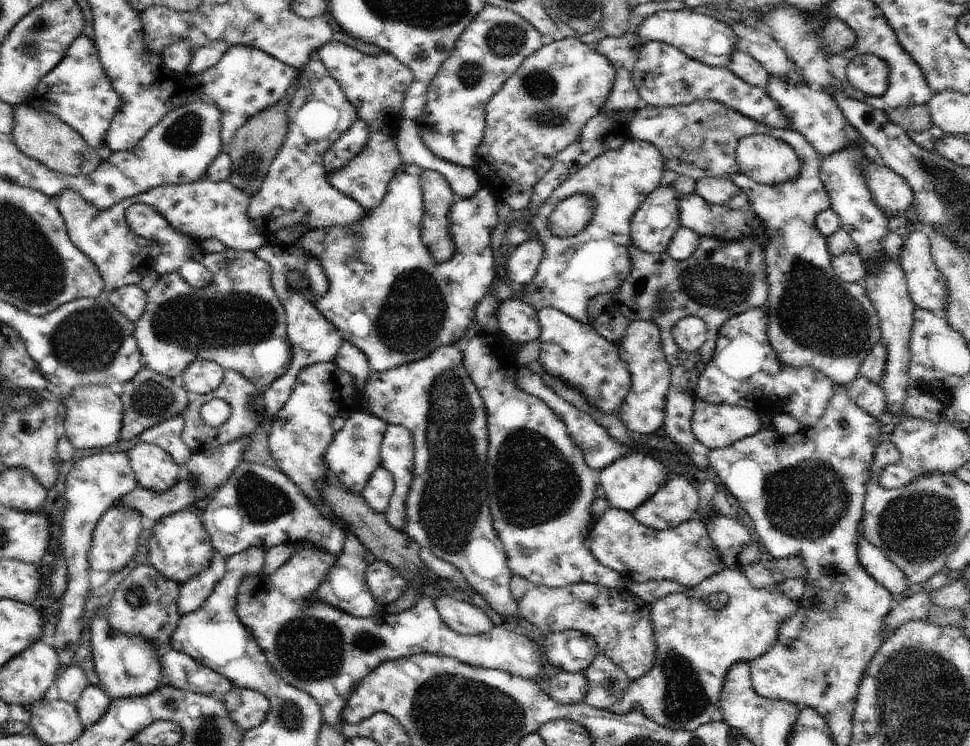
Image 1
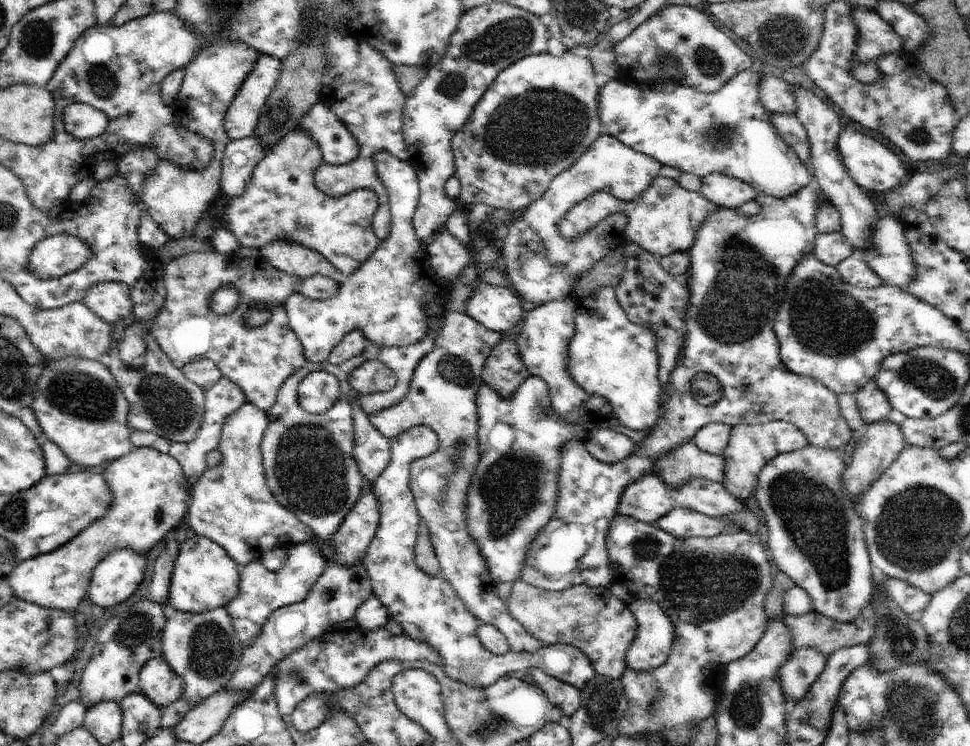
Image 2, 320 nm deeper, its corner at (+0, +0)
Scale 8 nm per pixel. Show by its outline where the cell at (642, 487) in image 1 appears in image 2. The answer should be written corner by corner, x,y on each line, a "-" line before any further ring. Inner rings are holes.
652,471
625,488
617,514
634,517
640,522
654,525
672,509
690,509
709,517
727,517
728,513
739,513
739,510
746,509
746,506
728,494
721,482
694,477
683,482
679,487
672,488
656,471

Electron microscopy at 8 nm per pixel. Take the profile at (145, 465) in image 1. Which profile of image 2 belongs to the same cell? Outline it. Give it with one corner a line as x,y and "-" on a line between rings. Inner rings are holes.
135,447
132,452
113,460
102,474
113,494
107,514
97,518
64,546
25,560
12,570
7,579
15,598
74,612
88,597
93,570
112,551
132,549
146,557
173,529
183,524
189,511
192,484
172,455
153,448

